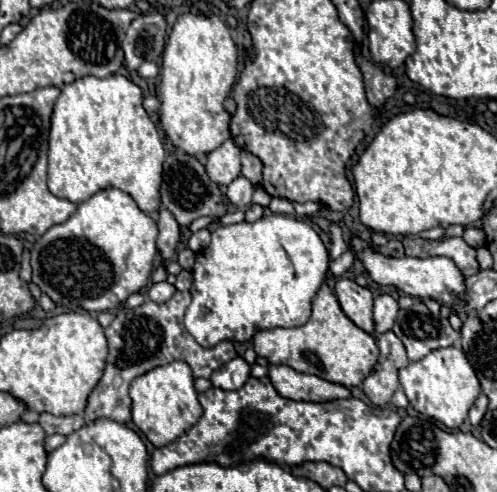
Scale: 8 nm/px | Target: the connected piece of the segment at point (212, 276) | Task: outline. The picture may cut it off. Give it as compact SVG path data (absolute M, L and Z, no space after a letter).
M268 214L258 222L240 222L212 230L212 242L206 250L196 256L192 268L192 302L186 310L186 330L202 348L214 348L222 340L250 342L258 330L266 328L294 328L308 322L310 302L318 292L328 272L328 250L320 236L306 222L286 216Z

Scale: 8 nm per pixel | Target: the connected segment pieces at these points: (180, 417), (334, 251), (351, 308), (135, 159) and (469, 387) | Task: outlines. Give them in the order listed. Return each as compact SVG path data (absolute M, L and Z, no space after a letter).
M172 362L158 366L138 376L130 384L132 398L132 422L144 432L144 436L158 448L174 442L180 434L192 428L202 416L202 406L194 390L192 370L186 362Z
M332 222L332 224L330 224L330 234L332 234L330 258L334 260L334 258L338 258L342 252L346 252L346 250L348 250L348 244L344 242L344 238L342 238L342 230L340 230L340 226L338 226L336 222Z
M340 278L334 284L334 294L340 302L340 308L344 314L364 332L374 334L374 322L372 322L372 294L368 288L358 286L354 280Z
M114 74L108 78L86 76L72 84L66 84L56 100L52 112L48 148L48 188L54 196L66 198L74 204L88 200L92 194L104 188L120 188L130 194L138 208L146 214L160 206L160 184L162 184L162 162L166 152L158 130L146 110L142 108L142 90L128 78Z
M456 346L440 348L436 352L430 352L426 358L418 362L410 362L406 368L398 372L398 378L404 394L408 396L410 406L416 412L442 422L450 430L456 430L462 426L470 406L480 394L480 382L476 374L470 362L466 360L466 354Z

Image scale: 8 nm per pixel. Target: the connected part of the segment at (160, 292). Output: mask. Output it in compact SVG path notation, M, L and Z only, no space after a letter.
M160 282L160 284L150 286L150 290L148 290L148 298L154 300L154 302L166 302L174 292L176 292L176 288L174 288L172 284L168 284L168 282Z

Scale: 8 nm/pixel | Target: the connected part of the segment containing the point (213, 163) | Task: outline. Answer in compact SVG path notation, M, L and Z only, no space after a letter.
M226 140L220 148L208 154L206 172L212 182L228 186L234 178L240 176L240 148L234 144L234 140Z

